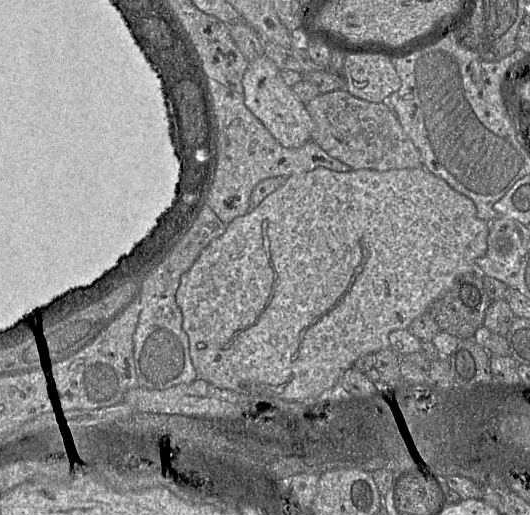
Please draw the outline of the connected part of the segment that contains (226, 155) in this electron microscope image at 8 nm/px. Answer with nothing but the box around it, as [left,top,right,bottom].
[207,78,352,225]

